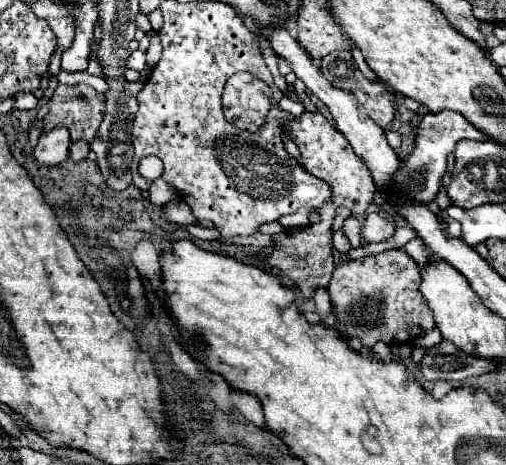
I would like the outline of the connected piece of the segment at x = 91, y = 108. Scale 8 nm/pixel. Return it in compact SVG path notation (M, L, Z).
M58 85L54 95L50 97L48 101L48 115L44 117L44 129L42 129L42 135L52 131L54 127L66 127L70 131L70 141L76 143L76 141L94 141L96 139L96 131L98 131L98 125L104 117L104 95L100 95L96 89L92 89L90 85Z

